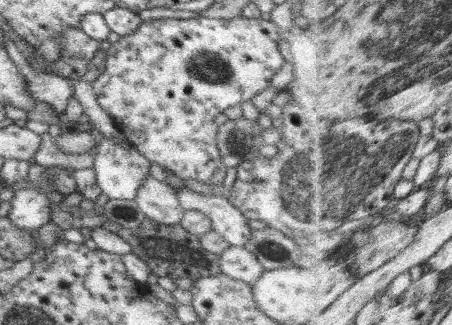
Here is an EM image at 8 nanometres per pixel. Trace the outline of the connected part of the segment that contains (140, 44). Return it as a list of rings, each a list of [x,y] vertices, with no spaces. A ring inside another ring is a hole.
[[[237,16],[234,19],[213,19],[213,17],[193,17],[190,19],[157,19],[142,21],[139,27],[130,34],[121,36],[120,39],[111,44],[106,51],[105,70],[98,78],[92,81],[91,85],[97,104],[105,111],[114,122],[115,128],[123,135],[124,139],[136,149],[138,153],[152,164],[156,163],[161,168],[171,170],[180,179],[190,178],[201,183],[209,182],[216,170],[222,166],[221,154],[217,148],[216,136],[218,125],[214,119],[226,109],[240,106],[244,102],[253,100],[255,95],[270,87],[271,78],[284,64],[284,58],[278,50],[278,44],[282,36],[282,29],[287,22],[286,18],[278,17],[274,20],[259,18],[246,18]]]

